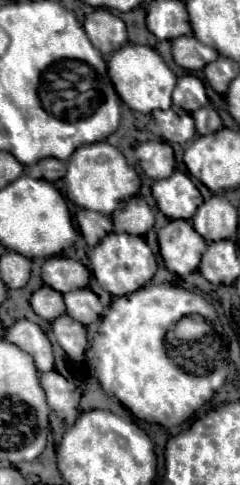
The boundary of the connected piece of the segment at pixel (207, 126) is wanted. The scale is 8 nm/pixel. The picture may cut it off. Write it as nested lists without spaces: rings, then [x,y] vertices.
[[[211,106],[195,110],[191,116],[195,120],[195,128],[197,128],[199,134],[213,134],[213,132],[217,132],[223,126],[219,114]]]

